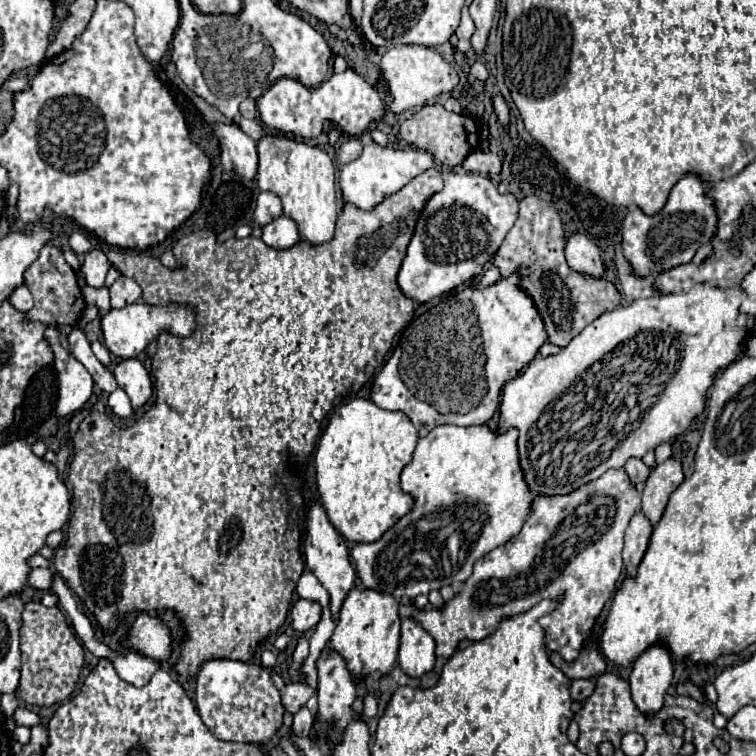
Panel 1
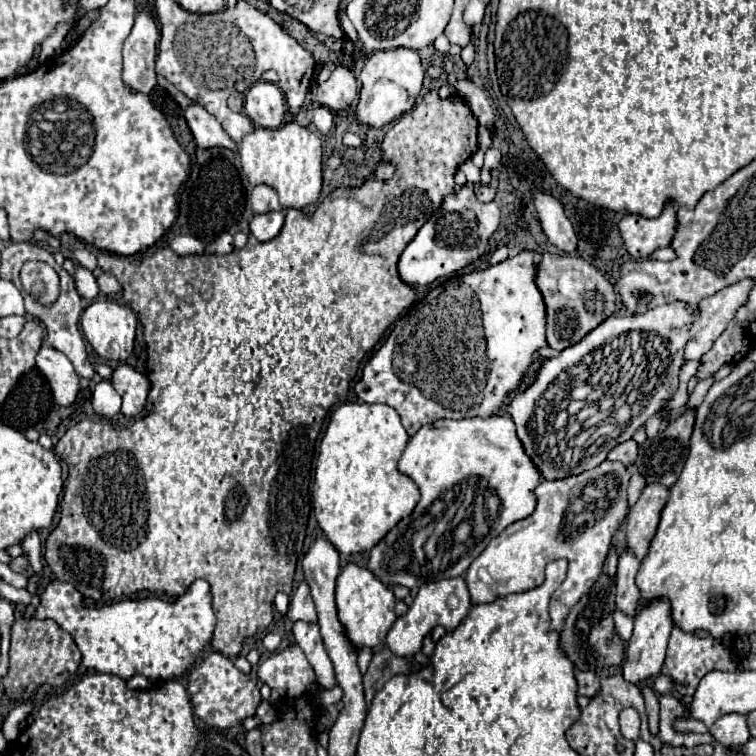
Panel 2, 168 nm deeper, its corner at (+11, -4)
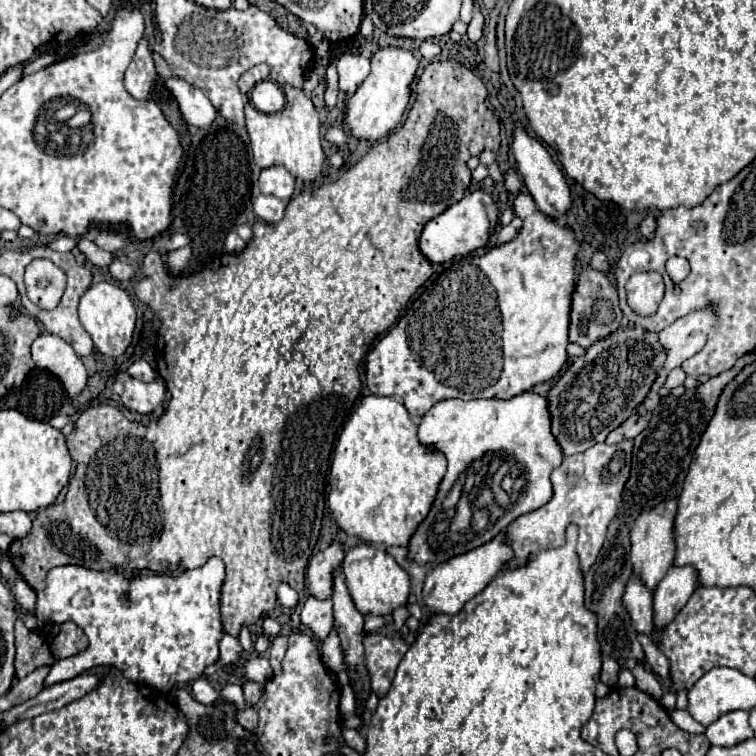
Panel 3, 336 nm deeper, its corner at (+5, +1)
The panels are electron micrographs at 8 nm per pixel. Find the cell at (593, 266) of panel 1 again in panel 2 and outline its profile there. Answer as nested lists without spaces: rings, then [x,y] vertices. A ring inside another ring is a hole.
[[[535,188],[533,202],[535,202],[535,210],[539,216],[541,228],[547,234],[549,242],[567,252],[575,250],[577,236],[575,236],[571,220],[565,216],[563,204],[543,188]]]

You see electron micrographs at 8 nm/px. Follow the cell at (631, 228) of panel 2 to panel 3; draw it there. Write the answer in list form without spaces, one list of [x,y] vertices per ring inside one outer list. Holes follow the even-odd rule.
[[[649,213],[641,223],[639,223],[639,231],[643,237],[651,239],[655,237],[655,217],[659,217],[659,213]]]

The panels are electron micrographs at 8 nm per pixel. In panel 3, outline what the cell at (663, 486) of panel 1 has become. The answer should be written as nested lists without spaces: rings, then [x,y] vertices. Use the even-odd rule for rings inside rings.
[[[667,499],[663,505],[655,505],[649,511],[641,513],[635,519],[635,525],[631,529],[631,563],[633,571],[641,575],[641,579],[647,583],[651,591],[655,591],[657,583],[665,577],[669,571],[673,557],[675,557],[675,543],[673,543],[673,521],[677,513],[677,499]]]

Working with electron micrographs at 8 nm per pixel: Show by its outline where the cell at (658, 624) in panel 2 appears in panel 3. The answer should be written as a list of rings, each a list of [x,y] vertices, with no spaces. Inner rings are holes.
[[[671,567],[667,571],[653,593],[653,625],[657,631],[683,609],[695,589],[697,579],[693,567]]]

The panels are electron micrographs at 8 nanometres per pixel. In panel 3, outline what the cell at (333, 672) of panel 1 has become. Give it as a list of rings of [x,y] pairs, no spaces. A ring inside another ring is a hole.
[[[307,597],[305,607],[301,609],[301,623],[311,629],[313,639],[321,643],[333,629],[333,605],[329,599],[319,601],[315,597]]]

